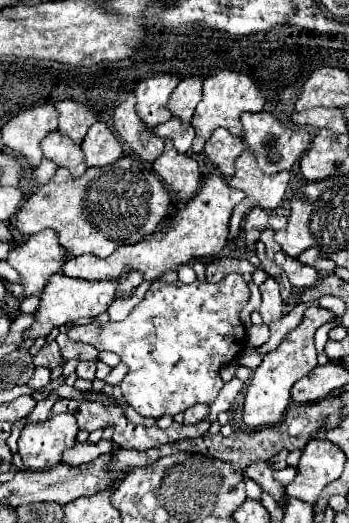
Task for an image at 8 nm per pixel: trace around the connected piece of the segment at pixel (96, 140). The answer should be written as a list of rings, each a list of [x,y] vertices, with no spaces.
[[[95,122],[81,142],[87,166],[107,166],[123,156],[123,146],[105,122]]]

